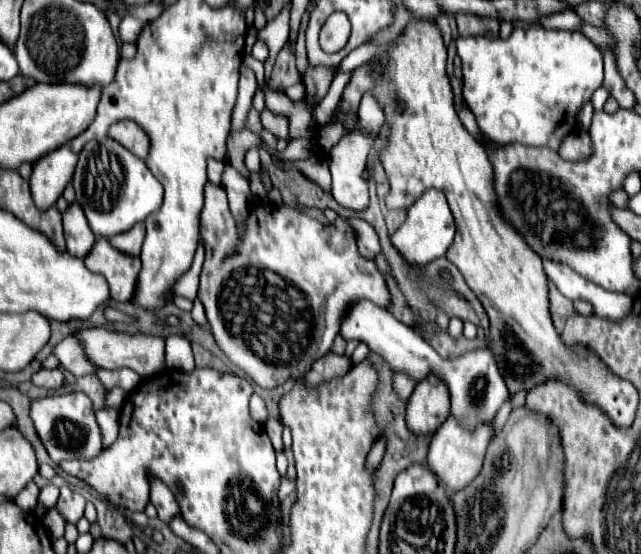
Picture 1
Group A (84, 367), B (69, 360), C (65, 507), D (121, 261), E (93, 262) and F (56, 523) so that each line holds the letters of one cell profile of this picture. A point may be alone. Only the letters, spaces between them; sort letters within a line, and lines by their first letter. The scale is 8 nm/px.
A B
C
D E
F

